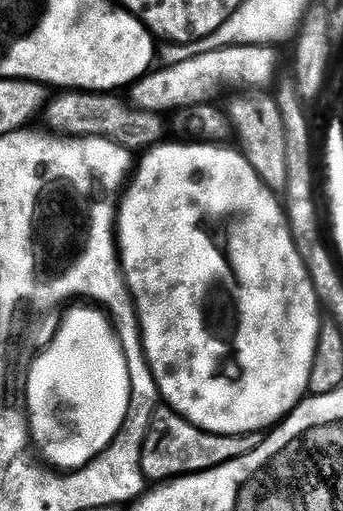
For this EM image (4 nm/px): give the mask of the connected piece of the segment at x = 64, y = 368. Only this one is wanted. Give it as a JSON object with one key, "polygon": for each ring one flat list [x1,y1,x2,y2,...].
{"polygon":[[91,301,85,310,78,310,67,321,67,326,56,337,56,343,41,357,32,371,28,383,28,399,31,404,34,425,52,461,60,466,84,465,94,457,110,437,113,437,121,420,129,411,129,399,133,393,133,376,129,354,123,342,121,322,113,320,109,308,95,308]]}

